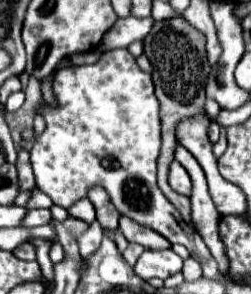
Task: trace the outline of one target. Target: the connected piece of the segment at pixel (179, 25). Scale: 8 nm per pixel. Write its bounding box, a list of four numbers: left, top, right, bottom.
[143,16,209,224]

